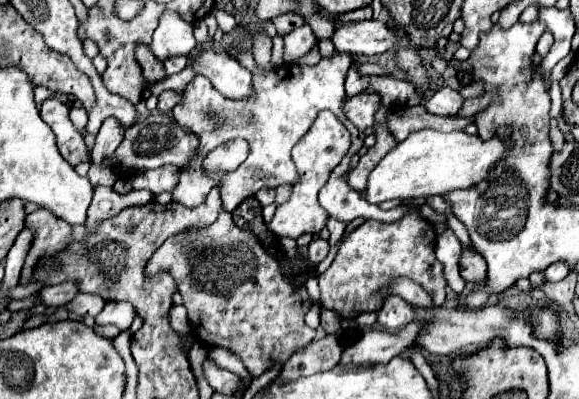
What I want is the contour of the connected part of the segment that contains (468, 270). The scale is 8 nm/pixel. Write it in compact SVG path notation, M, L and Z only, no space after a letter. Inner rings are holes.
M463 247L461 251L461 259L459 259L459 271L461 271L461 277L465 281L485 281L485 275L487 275L487 261L475 251L475 249L469 249L469 247Z

